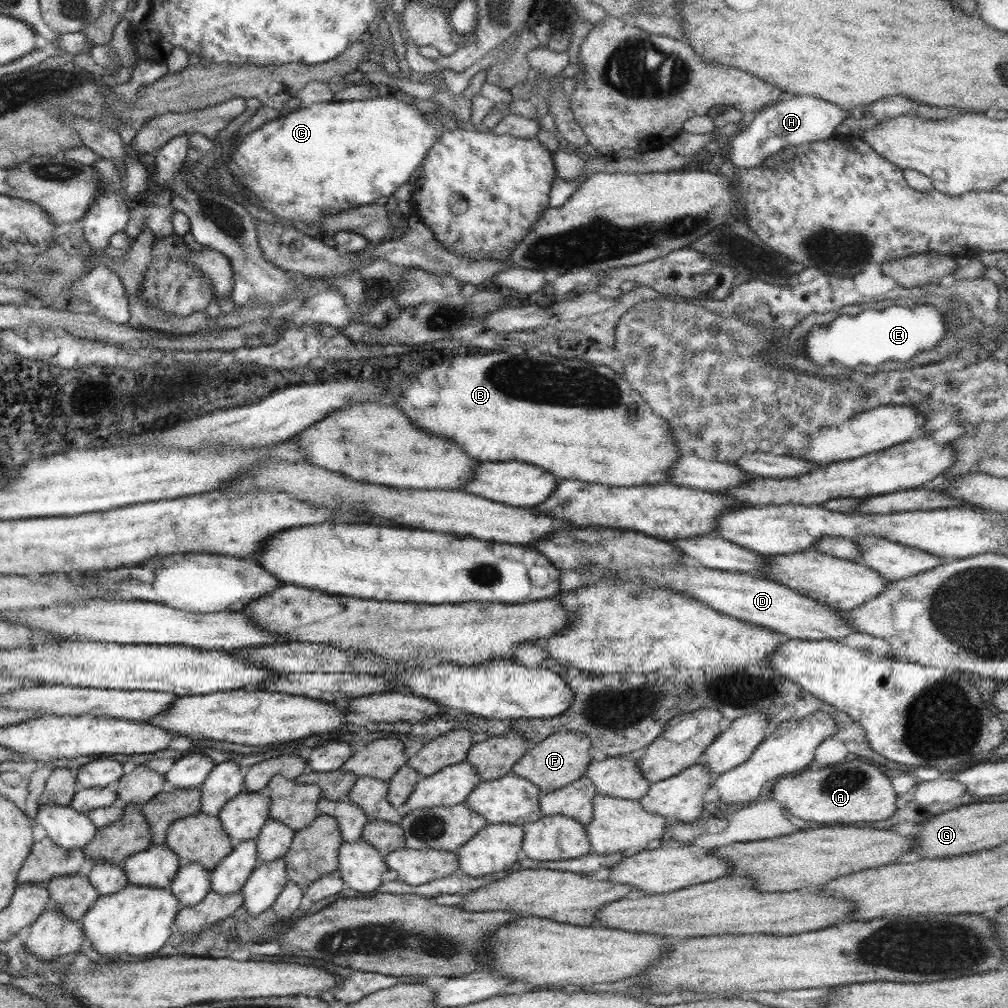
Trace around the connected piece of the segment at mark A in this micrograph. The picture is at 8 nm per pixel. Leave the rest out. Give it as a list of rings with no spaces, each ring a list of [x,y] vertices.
[[[860,760],[844,761],[826,768],[809,767],[800,773],[780,777],[775,783],[771,798],[794,816],[812,822],[838,822],[856,824],[890,818],[896,812],[896,798],[892,778]]]

